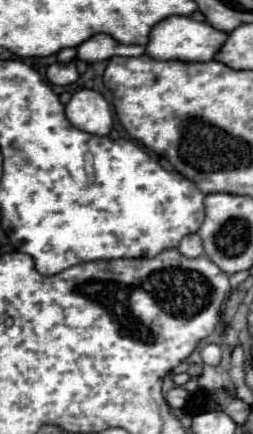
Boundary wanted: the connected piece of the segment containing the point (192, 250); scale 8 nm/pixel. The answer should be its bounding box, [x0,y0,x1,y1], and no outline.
[178,234,204,258]

